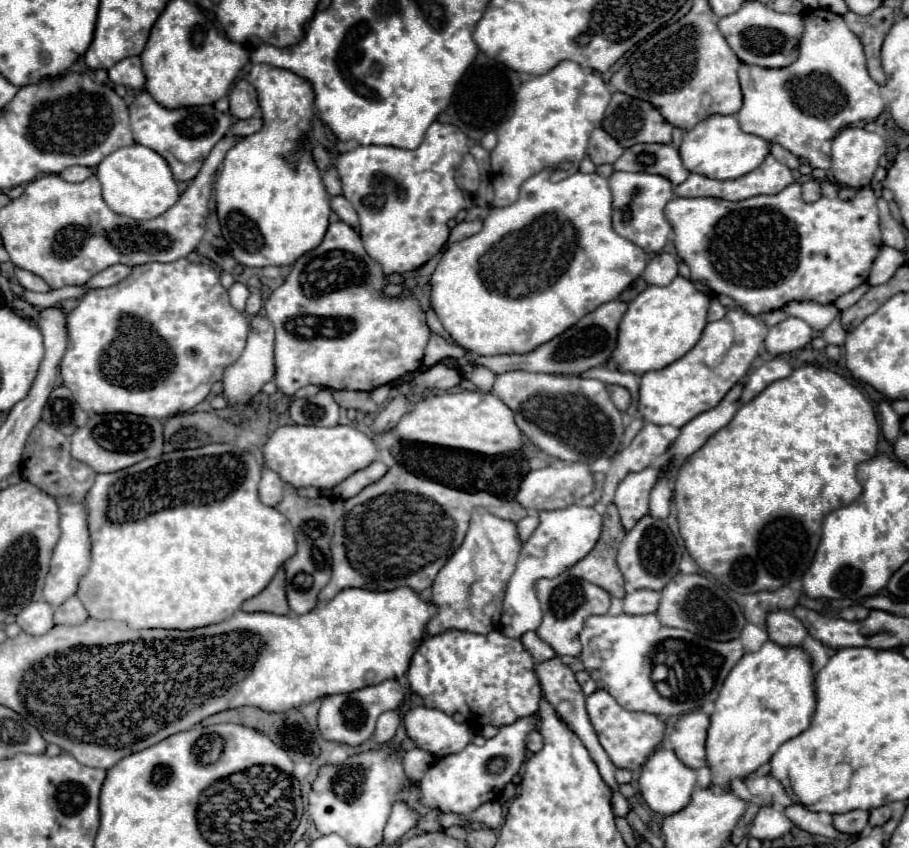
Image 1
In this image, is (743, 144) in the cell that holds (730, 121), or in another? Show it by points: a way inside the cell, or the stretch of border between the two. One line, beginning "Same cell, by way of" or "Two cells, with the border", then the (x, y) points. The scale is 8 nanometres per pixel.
Same cell, by way of (735, 144)

